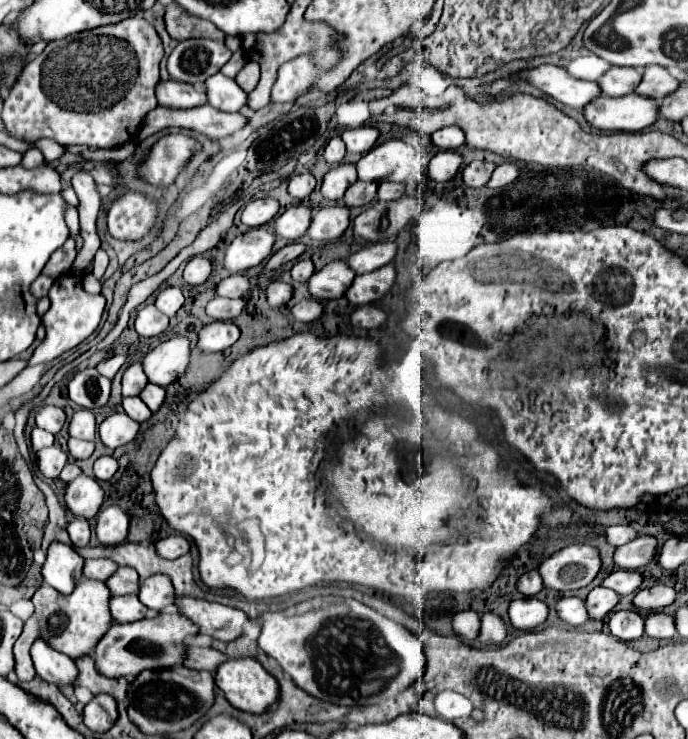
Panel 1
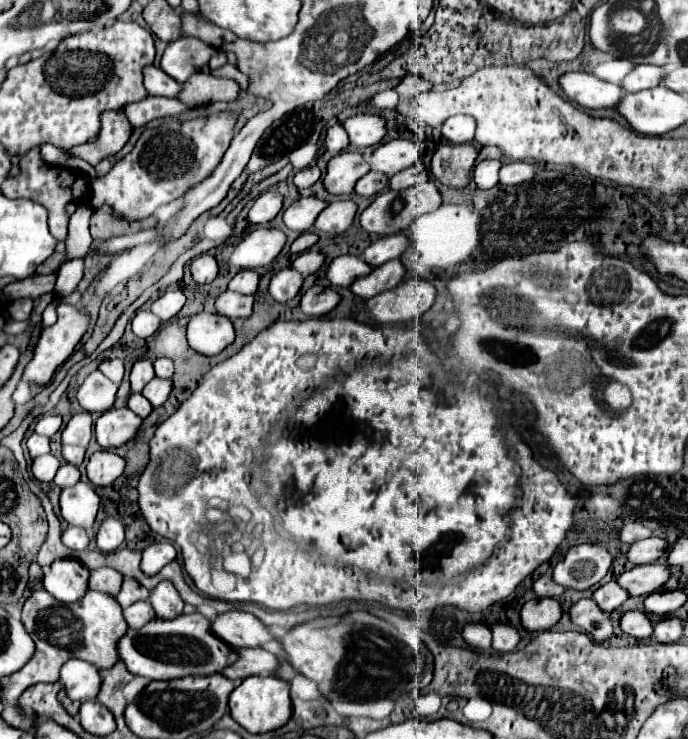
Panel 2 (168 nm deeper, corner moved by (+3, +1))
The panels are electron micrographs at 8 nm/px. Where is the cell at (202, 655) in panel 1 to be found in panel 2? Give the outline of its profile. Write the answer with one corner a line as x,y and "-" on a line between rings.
237,648
235,652
239,654
239,660
221,672
223,676
231,678
235,684
239,684
245,676
255,676
255,674
273,676
279,670
277,656
273,656
263,648

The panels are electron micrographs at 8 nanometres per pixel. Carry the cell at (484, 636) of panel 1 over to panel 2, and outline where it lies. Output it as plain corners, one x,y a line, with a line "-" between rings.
495,624
493,628
493,650
499,652
511,652
517,648
517,644
521,642
519,630
515,626
509,624

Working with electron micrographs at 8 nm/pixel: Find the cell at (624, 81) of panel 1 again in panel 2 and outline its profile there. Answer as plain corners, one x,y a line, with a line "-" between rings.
639,64
625,80
623,88
625,92
639,92
639,90
649,90
661,84
661,78
665,78
665,70
661,66
653,64

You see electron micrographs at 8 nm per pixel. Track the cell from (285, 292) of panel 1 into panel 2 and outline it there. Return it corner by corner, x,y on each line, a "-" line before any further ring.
283,268
271,278
269,294
277,302
287,302
299,294
301,286
303,286
303,276
293,268

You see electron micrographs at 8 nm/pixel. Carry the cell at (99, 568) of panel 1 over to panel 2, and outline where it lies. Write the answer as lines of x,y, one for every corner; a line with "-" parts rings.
111,568
93,570
91,578
89,578
91,590
97,590
97,592
103,592
103,594
109,594
109,596
119,594
121,584
123,584
123,576
117,570
111,570

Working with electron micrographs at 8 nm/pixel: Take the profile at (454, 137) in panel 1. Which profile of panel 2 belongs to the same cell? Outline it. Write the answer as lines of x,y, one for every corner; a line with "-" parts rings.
453,116
443,124
443,136
453,144
473,142
475,138
475,118
471,116

